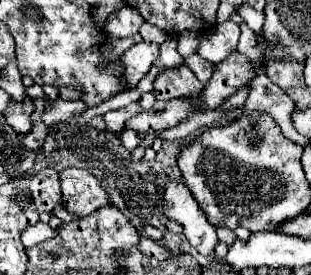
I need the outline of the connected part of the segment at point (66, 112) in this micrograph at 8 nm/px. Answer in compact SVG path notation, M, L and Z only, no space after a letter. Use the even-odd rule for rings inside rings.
M56 99L54 105L42 115L42 121L44 121L46 125L52 125L54 121L68 121L68 119L80 115L80 113L86 111L86 109L88 109L86 103L80 101L80 99L76 99L76 101L62 101L62 99Z

